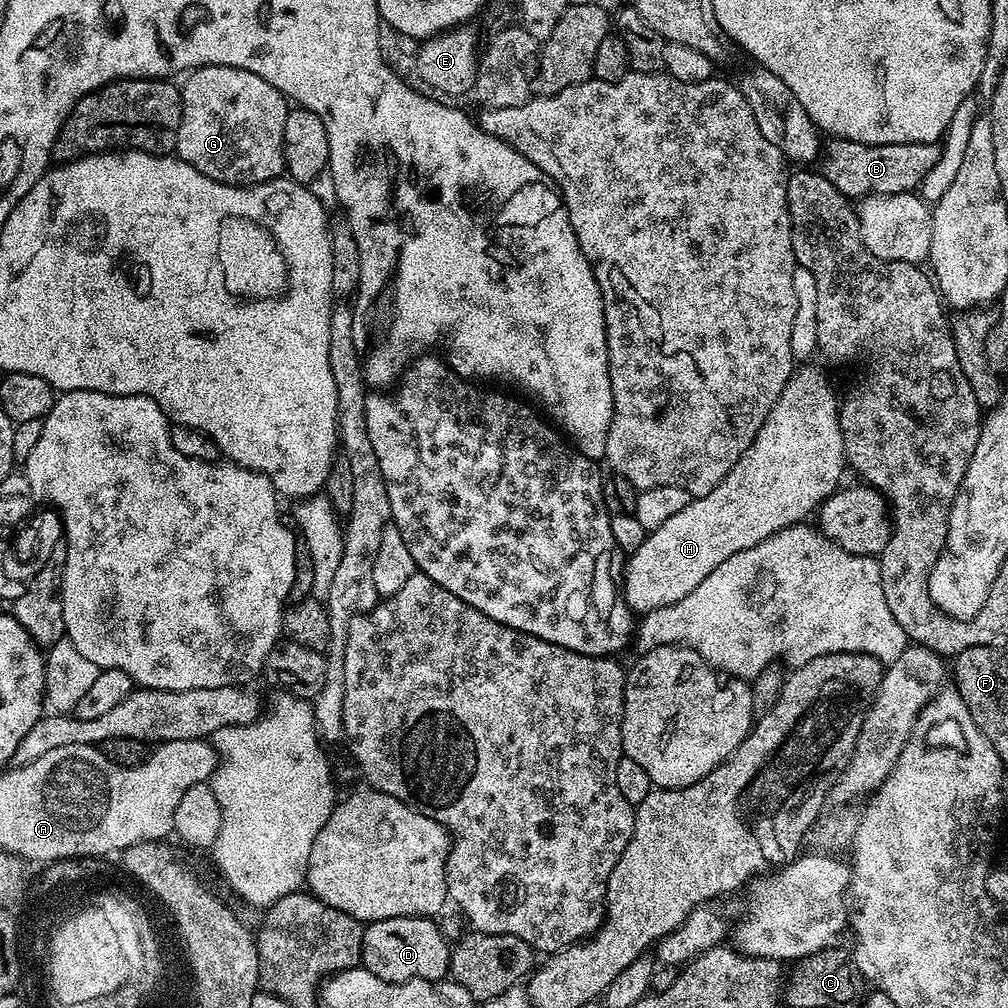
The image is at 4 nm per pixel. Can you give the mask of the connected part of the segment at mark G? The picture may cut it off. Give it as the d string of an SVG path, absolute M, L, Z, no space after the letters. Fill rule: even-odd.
M225 64L189 71L186 79L180 88L182 122L174 149L179 159L223 184L251 186L285 175L282 130L290 107L287 96L266 78Z

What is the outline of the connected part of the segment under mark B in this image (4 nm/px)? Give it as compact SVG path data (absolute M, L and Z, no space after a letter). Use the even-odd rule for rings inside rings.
M832 138L823 145L818 171L830 182L834 182L834 186L838 186L842 195L849 198L902 194L921 187L926 174L930 173L934 164L938 162L940 152L939 143L863 144Z

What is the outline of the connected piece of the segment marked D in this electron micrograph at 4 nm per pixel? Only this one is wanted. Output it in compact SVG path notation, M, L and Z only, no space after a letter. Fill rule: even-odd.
M399 916L371 921L365 927L360 959L370 974L391 984L407 980L435 982L450 972L450 943L440 933L435 919L427 916Z

